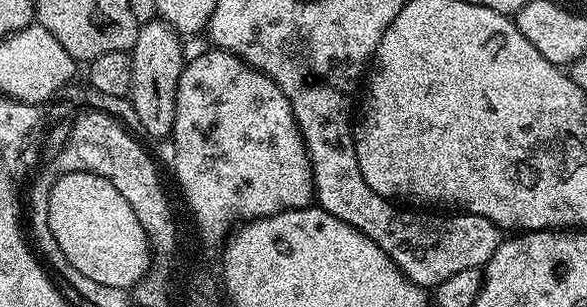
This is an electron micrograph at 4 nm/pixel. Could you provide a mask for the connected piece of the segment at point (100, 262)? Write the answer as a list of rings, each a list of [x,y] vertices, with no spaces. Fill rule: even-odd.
[[[79,172],[76,174],[61,174],[58,182],[50,190],[50,227],[52,236],[57,238],[60,244],[60,252],[66,254],[68,264],[76,268],[84,276],[88,276],[96,284],[108,284],[119,288],[131,288],[139,285],[140,280],[145,279],[148,269],[151,267],[152,255],[148,245],[148,239],[144,228],[136,220],[136,212],[115,190],[111,182],[101,178],[99,174]]]

